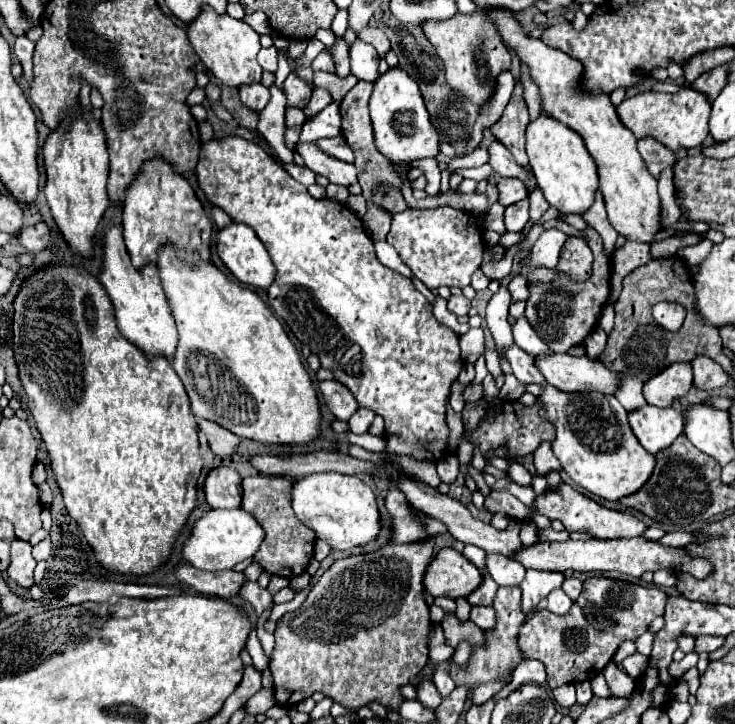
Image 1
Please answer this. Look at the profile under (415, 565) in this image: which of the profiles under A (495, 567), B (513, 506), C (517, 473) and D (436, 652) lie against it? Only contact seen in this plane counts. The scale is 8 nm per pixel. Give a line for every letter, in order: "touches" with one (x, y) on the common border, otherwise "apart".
A: apart
B: apart
C: apart
D: touches (428, 642)

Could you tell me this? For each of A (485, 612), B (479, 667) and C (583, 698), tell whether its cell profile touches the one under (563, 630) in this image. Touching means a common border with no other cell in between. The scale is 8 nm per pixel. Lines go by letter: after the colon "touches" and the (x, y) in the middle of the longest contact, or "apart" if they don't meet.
A: apart
B: touches (517, 639)
C: touches (582, 681)

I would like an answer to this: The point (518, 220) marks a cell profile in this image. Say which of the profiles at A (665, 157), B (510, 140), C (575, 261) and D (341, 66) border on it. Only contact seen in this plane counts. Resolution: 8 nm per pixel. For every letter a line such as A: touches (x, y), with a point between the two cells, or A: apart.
A: apart
B: apart
C: apart
D: apart

